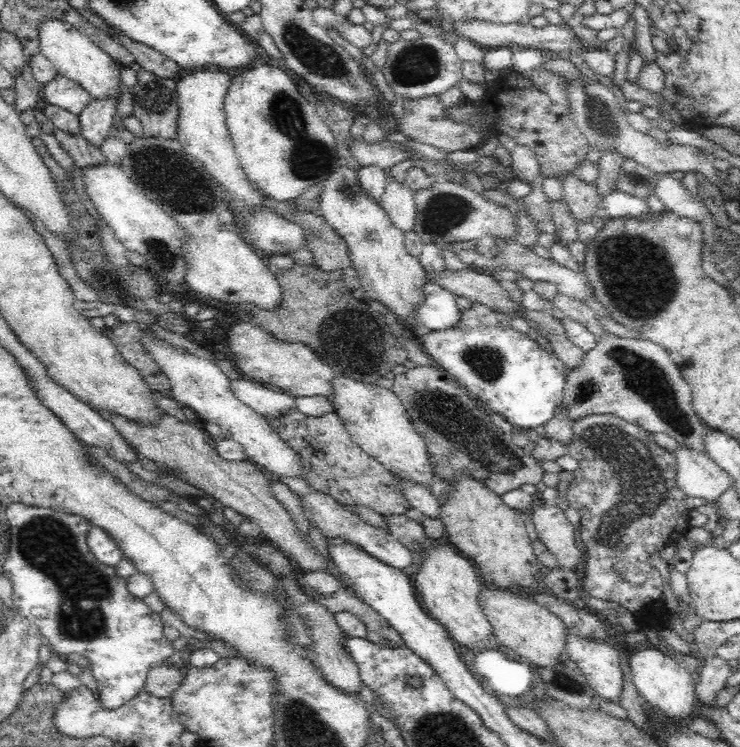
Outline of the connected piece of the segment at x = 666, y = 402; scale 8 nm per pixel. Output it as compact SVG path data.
M611 333L597 338L596 346L584 354L582 364L578 368L567 370L563 406L568 420L575 421L590 414L613 414L640 425L648 432L667 434L686 449L707 453L704 436L708 426L692 408L691 388L682 380L678 365L671 360L667 350L652 341L623 338Z

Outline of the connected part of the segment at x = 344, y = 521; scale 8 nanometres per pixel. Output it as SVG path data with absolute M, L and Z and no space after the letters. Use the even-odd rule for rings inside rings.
M325 491L312 492L302 498L302 506L306 510L306 516L320 526L322 534L330 540L343 540L351 544L353 548L362 549L363 552L378 559L388 566L401 569L408 568L411 562L414 562L413 554L407 546L404 546L392 533L386 529L374 527L362 521L357 514L346 512L344 505L338 503L332 495L326 494Z

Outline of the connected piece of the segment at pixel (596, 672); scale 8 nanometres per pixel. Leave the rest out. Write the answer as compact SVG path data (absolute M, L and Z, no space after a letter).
M567 631L563 648L569 654L569 659L584 673L595 694L610 702L620 702L624 672L618 646L580 638Z

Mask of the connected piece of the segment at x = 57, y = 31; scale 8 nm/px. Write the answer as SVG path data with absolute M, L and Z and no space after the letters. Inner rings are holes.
M45 17L45 22L38 30L40 53L42 53L56 69L58 75L77 82L84 88L91 99L102 99L118 94L123 86L120 68L106 51L98 47L86 34L81 34L74 26Z

